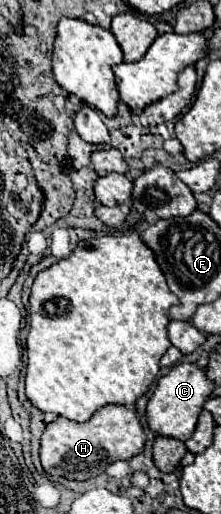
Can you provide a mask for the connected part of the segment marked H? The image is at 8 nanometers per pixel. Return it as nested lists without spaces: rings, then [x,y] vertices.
[[[105,405],[95,411],[85,423],[75,423],[65,417],[57,417],[47,423],[41,435],[41,465],[51,477],[65,477],[69,481],[87,481],[101,475],[111,463],[131,459],[143,451],[145,433],[135,409],[123,405]]]

